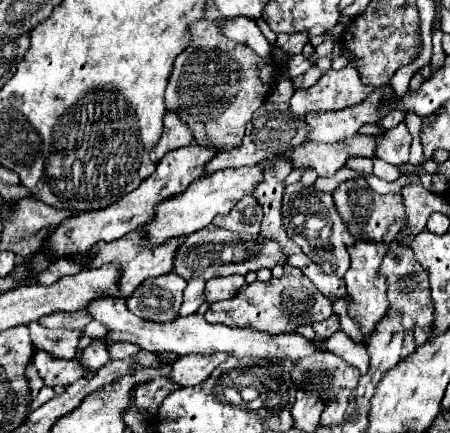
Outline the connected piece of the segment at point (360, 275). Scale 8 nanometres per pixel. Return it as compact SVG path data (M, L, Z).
M395 222L389 228L389 232L385 236L385 244L377 244L377 242L355 242L351 246L351 268L343 276L345 286L347 286L347 314L359 326L365 342L371 338L371 334L375 332L377 324L387 316L387 310L389 310L385 276L379 274L379 266L381 266L381 262L383 262L383 258L387 254L387 242L399 232L401 224L403 222Z

